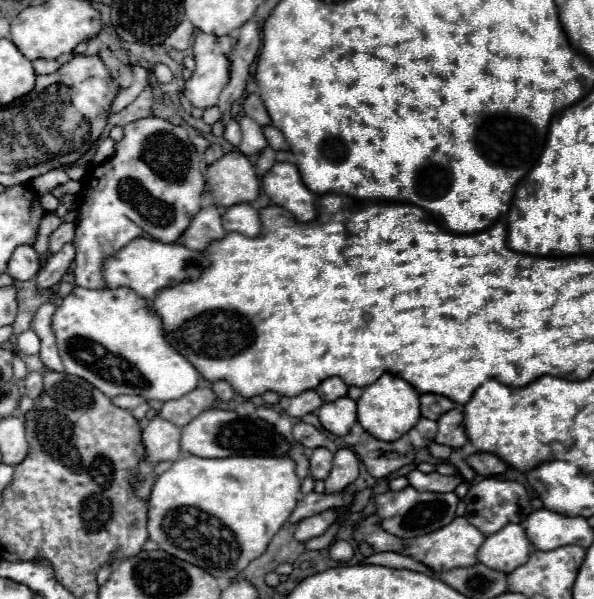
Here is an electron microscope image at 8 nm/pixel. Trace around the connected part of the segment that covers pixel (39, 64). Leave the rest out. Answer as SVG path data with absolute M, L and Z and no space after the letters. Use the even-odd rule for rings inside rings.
M36 59L32 65L36 69L36 75L46 75L46 73L58 71L62 67L62 61L60 59Z

